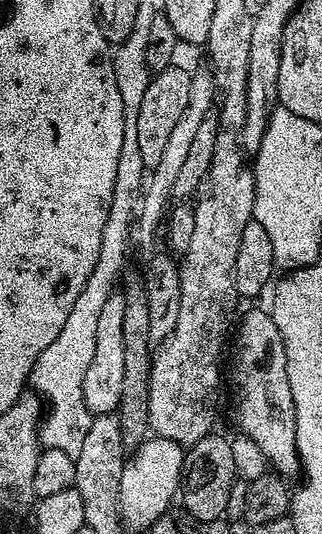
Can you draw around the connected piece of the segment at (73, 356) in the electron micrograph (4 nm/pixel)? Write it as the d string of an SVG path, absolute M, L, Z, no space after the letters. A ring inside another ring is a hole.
M139 16L132 32L123 42L117 43L112 54L116 88L120 88L120 101L124 103L124 140L120 144L120 160L116 164L116 188L112 192L112 208L108 212L108 220L104 220L104 236L100 236L100 256L96 260L96 268L92 268L92 276L80 288L80 296L76 296L76 304L72 304L72 312L68 312L68 320L64 320L64 328L60 328L60 336L40 352L36 364L30 369L28 379L33 393L39 395L45 403L40 423L40 442L47 450L60 448L60 452L68 452L73 458L80 452L84 439L88 437L88 428L92 417L84 404L84 375L88 372L88 363L96 356L96 323L104 308L108 296L115 293L115 282L126 262L126 246L131 245L130 229L134 226L134 216L142 196L144 179L148 168L140 156L140 147L136 141L136 120L140 116L140 104L144 101L144 92L148 92L148 84L152 77L151 68L146 60L148 48L149 17Z

